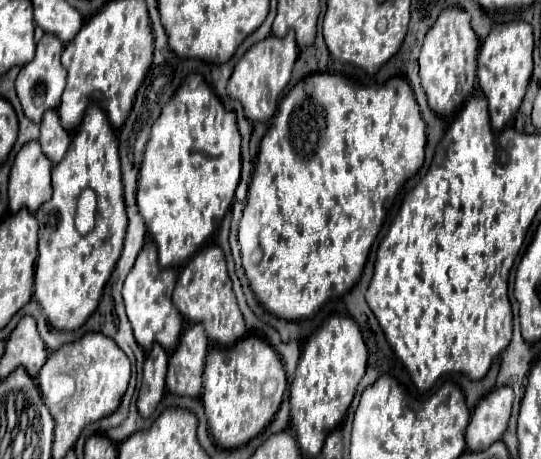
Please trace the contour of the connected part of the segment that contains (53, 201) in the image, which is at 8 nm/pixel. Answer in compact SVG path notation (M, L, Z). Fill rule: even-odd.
M90 104L82 126L78 126L72 146L52 168L52 198L34 214L38 220L38 260L34 274L34 298L42 306L46 320L56 330L78 330L96 310L104 284L110 278L126 234L126 210L120 180L118 140L106 112ZM84 188L96 192L96 228L86 236L76 232L76 202Z

